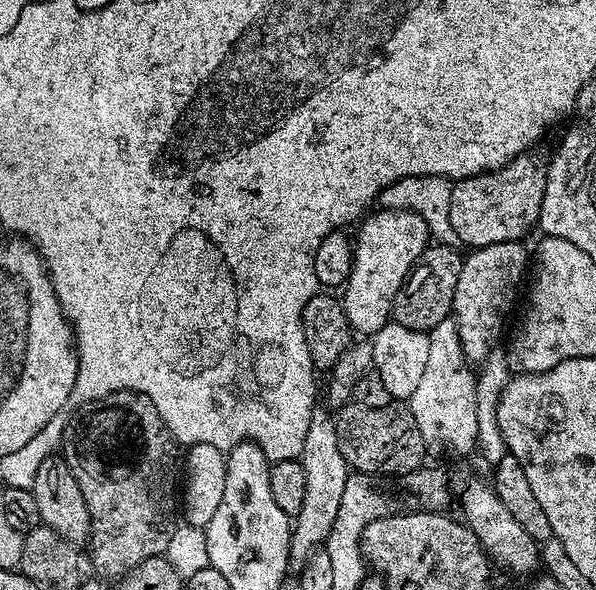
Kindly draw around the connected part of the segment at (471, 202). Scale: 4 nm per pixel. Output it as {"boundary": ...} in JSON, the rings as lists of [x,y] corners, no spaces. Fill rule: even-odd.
{"boundary":[[[532,155],[515,156],[497,171],[465,176],[453,183],[451,231],[469,249],[494,246],[494,242],[523,241],[524,235],[539,225],[548,170],[543,159]]]}

